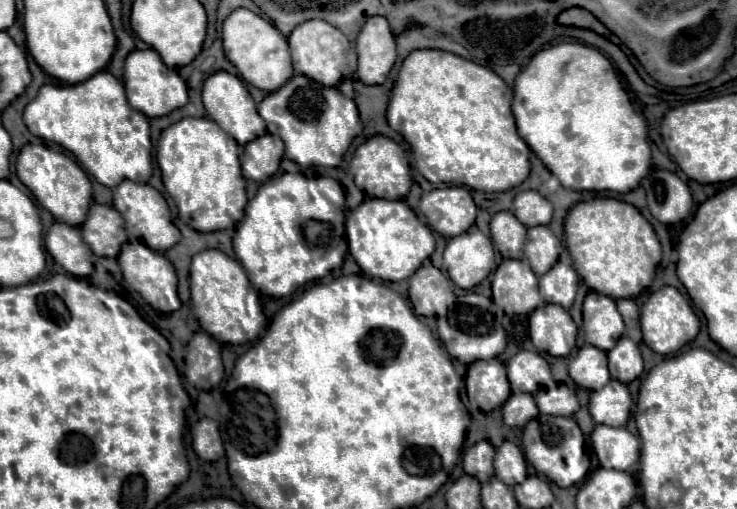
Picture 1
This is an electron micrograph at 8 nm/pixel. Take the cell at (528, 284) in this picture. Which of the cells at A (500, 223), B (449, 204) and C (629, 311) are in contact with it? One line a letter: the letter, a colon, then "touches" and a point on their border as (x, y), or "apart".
A: touches (512, 258)
B: apart
C: apart

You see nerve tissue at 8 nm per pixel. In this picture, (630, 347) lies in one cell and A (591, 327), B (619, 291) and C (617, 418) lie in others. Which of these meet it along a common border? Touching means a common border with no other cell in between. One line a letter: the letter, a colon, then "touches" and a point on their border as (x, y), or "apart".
A: touches (616, 342)
B: apart
C: touches (619, 381)

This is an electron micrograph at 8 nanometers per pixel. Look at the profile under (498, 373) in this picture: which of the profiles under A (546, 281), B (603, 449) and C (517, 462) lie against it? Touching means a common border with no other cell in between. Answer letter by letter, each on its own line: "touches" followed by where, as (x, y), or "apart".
A: apart
B: apart
C: apart

